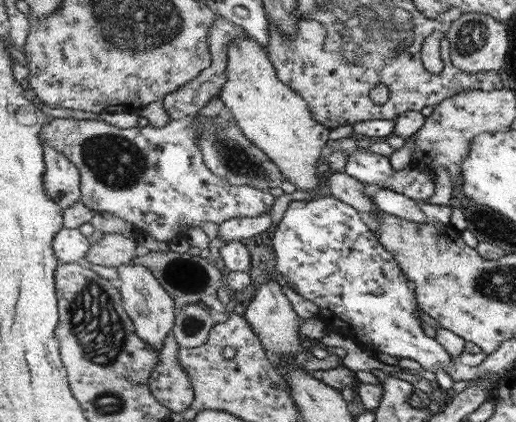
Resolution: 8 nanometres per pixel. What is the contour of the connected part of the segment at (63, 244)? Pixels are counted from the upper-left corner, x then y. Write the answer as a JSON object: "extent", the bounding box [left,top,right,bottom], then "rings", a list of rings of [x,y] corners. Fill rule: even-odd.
{"extent":[56,227,91,263],"rings":[[[65,227],[56,237],[57,257],[66,263],[82,263],[91,251],[91,238],[79,229]]]}

